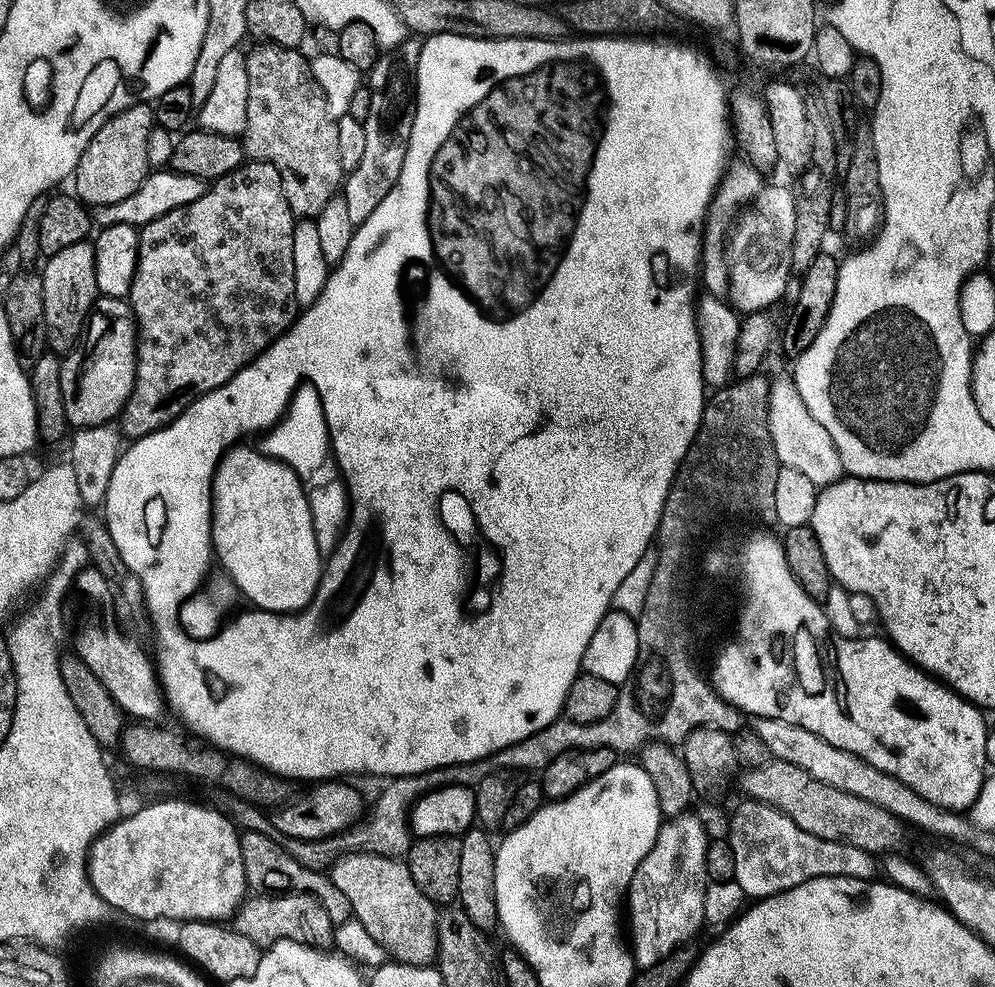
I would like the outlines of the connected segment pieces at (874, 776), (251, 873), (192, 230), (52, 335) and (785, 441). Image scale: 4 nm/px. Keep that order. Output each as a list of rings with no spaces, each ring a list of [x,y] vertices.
[[[759,717],[755,721],[754,730],[762,742],[766,742],[766,750],[769,757],[782,762],[790,762],[806,770],[818,782],[826,782],[826,786],[834,786],[834,790],[846,790],[846,794],[854,794],[854,798],[866,798],[866,802],[874,802],[876,806],[882,806],[890,810],[890,814],[899,817],[907,825],[914,824],[936,836],[942,836],[948,840],[957,840],[960,844],[968,844],[972,840],[974,825],[967,815],[952,812],[949,808],[938,806],[934,802],[926,802],[920,794],[914,794],[910,786],[898,782],[896,778],[870,766],[862,758],[858,758],[852,752],[842,750],[838,746],[830,746],[826,738],[798,726],[794,722],[786,722],[782,718]]]
[[[241,831],[240,849],[242,850],[242,870],[246,874],[249,889],[260,894],[304,892],[314,897],[322,906],[322,910],[330,914],[330,922],[333,926],[353,919],[352,907],[346,894],[342,894],[342,890],[338,890],[338,886],[334,886],[332,879],[323,871],[307,869],[306,866],[302,866],[301,862],[295,861],[279,839],[262,833]]]
[[[248,160],[230,175],[213,181],[202,198],[198,198],[184,207],[179,207],[177,210],[170,210],[170,214],[162,214],[162,218],[154,218],[154,222],[143,225],[139,229],[138,266],[134,274],[134,282],[126,297],[138,329],[136,334],[136,377],[130,398],[118,417],[118,427],[129,441],[140,440],[143,436],[150,436],[154,432],[159,432],[161,428],[167,428],[172,421],[177,420],[192,405],[193,400],[198,400],[206,393],[230,382],[230,378],[234,378],[234,374],[241,372],[249,362],[256,359],[261,352],[265,352],[295,321],[298,315],[294,290],[294,230],[297,221],[297,217],[293,216],[290,206],[286,202],[280,171],[273,164]]]
[[[88,240],[74,242],[74,246],[58,250],[58,254],[47,257],[43,263],[44,270],[39,275],[45,307],[47,347],[57,354],[67,354],[80,339],[98,295],[94,278],[94,247]]]
[[[791,375],[771,377],[768,385],[768,425],[774,450],[783,467],[798,470],[817,486],[832,484],[841,479],[844,467],[838,450],[830,434],[826,434],[823,426],[818,426],[818,422],[814,422],[806,410],[806,402],[802,402],[796,381]]]

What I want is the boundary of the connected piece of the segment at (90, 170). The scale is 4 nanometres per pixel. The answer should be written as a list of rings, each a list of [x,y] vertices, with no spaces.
[[[141,102],[111,116],[98,130],[98,134],[90,138],[86,150],[82,150],[82,158],[74,173],[75,195],[85,205],[97,209],[122,202],[122,198],[130,198],[130,194],[142,186],[150,171],[146,158],[146,140],[153,125],[153,105]]]

